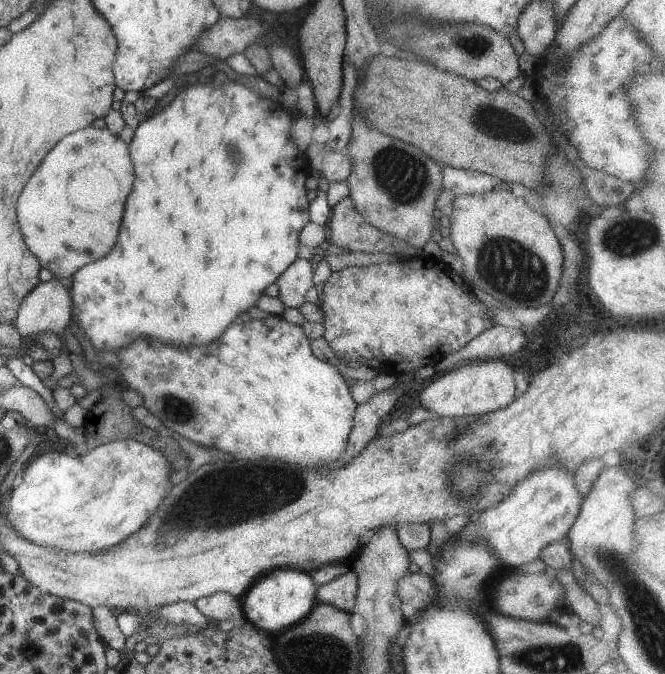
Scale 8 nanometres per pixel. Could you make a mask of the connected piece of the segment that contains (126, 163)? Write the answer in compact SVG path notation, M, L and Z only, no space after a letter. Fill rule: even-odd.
M90 126L64 136L48 152L48 158L44 156L42 164L18 196L17 218L21 234L41 266L56 276L72 276L80 268L106 256L116 244L124 214L124 200L130 194L132 180L134 170L129 145L119 135L109 132L107 127L100 130Z

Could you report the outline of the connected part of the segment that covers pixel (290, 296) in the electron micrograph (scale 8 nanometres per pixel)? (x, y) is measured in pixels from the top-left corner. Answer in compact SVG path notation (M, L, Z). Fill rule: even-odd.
M298 257L283 274L278 276L274 283L280 291L277 298L284 307L298 309L306 301L307 291L314 286L312 283L314 267L315 262Z

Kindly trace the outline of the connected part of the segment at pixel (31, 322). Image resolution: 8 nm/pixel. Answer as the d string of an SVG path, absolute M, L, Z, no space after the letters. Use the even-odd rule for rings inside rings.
M56 278L40 282L20 304L13 325L21 337L44 331L54 332L59 338L69 326L73 299Z

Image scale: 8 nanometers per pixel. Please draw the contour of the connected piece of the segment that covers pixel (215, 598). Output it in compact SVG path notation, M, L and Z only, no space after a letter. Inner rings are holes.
M229 593L209 595L192 603L193 606L212 623L231 620L240 626L246 622L243 610L236 597Z

